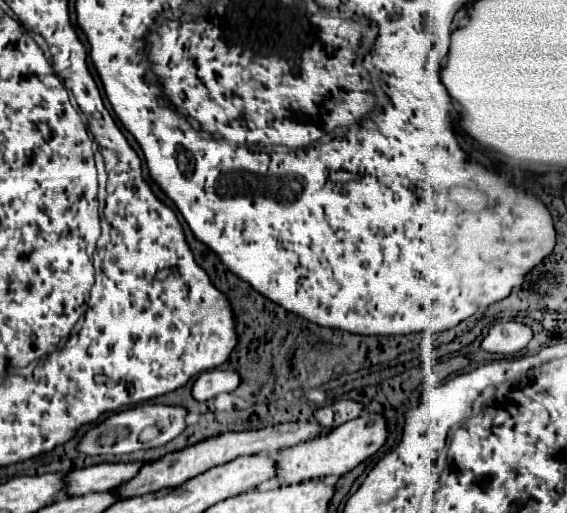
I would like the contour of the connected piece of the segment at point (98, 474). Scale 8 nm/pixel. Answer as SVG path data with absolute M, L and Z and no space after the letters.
M144 461L132 463L100 463L86 469L76 469L66 475L68 479L68 495L86 495L92 491L110 491L120 487L122 483L134 479L138 471L144 467Z

